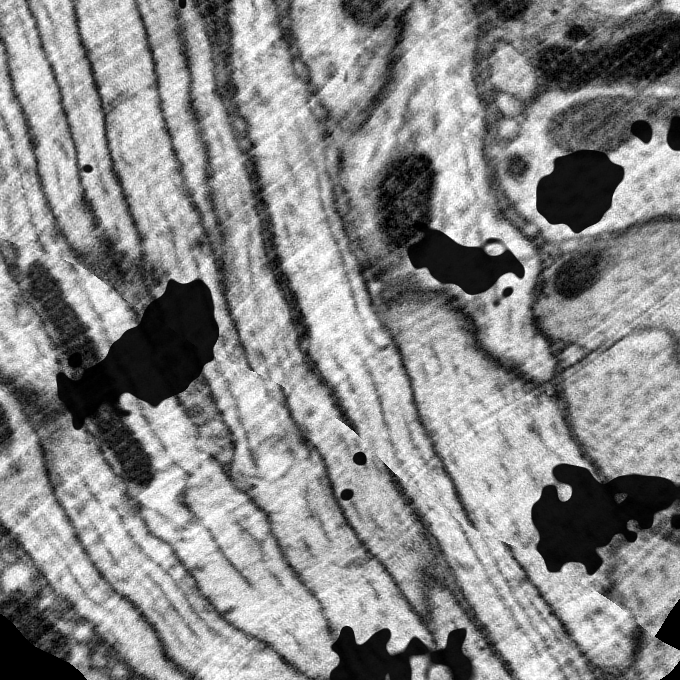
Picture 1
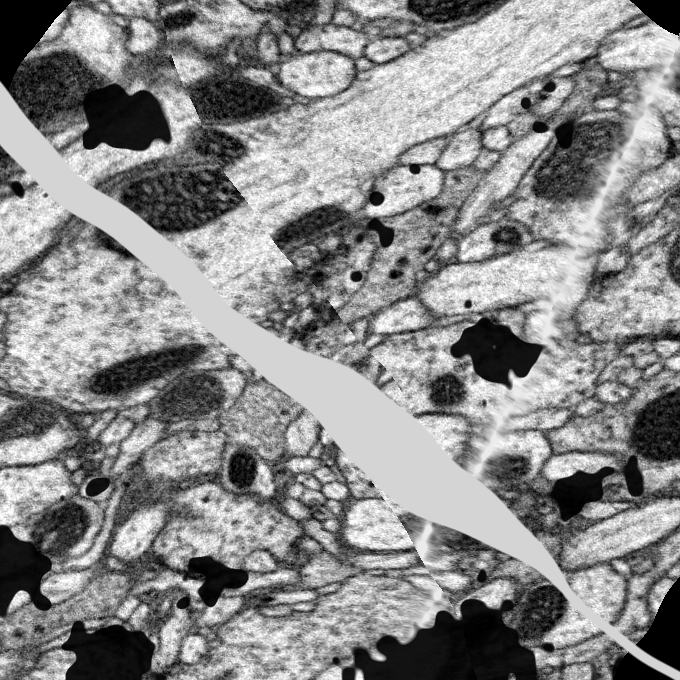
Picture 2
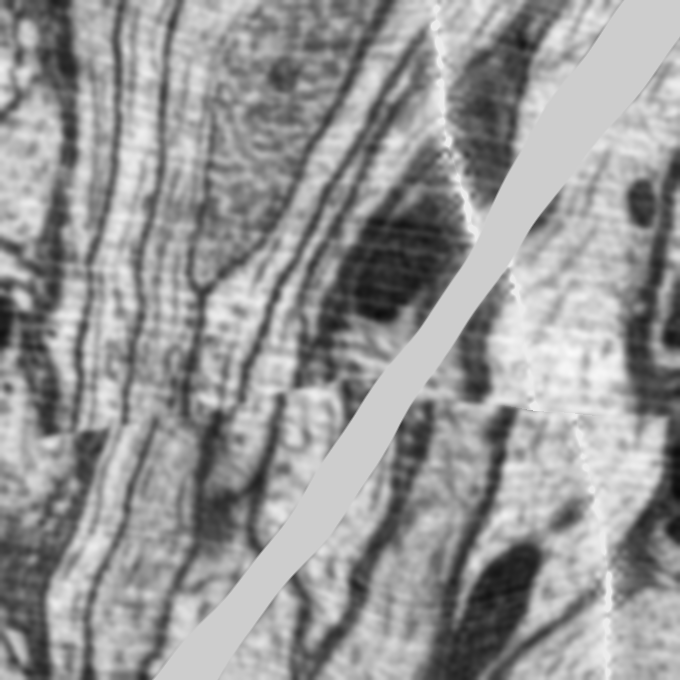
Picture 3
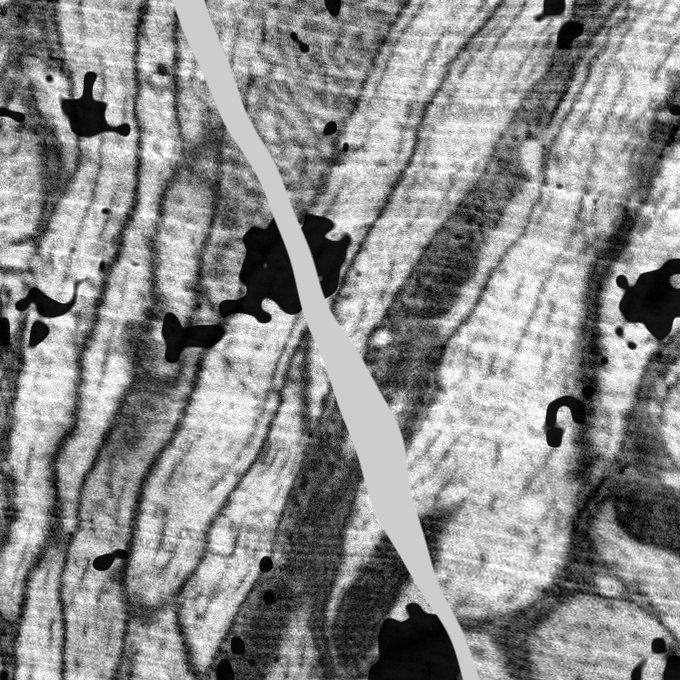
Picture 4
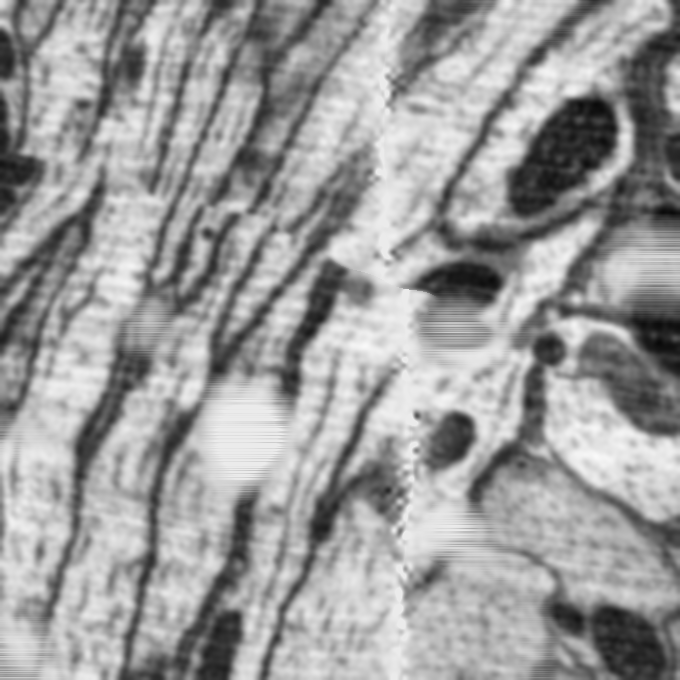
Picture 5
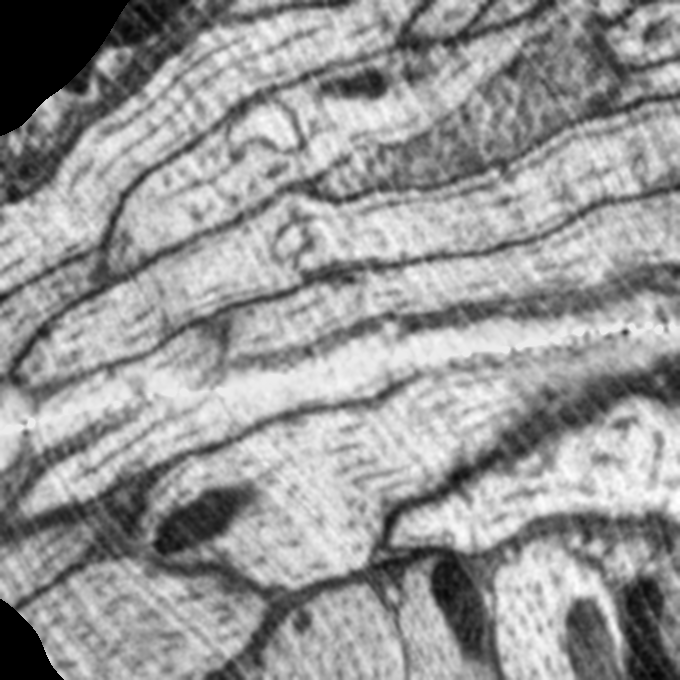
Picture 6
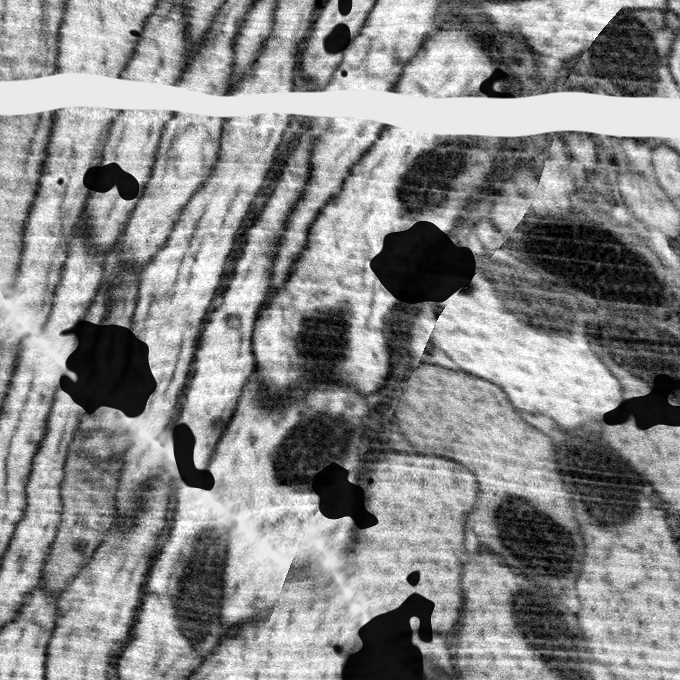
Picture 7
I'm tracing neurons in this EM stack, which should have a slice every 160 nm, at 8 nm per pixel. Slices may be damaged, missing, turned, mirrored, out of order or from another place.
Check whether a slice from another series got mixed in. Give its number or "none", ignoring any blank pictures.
2

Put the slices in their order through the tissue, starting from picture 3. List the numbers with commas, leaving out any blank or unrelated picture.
3, 4, 6, 1, 5, 7

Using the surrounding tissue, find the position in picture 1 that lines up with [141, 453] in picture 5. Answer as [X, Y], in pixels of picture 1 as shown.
[320, 527]

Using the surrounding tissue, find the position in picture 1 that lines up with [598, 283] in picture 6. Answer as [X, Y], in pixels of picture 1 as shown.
[242, 137]

